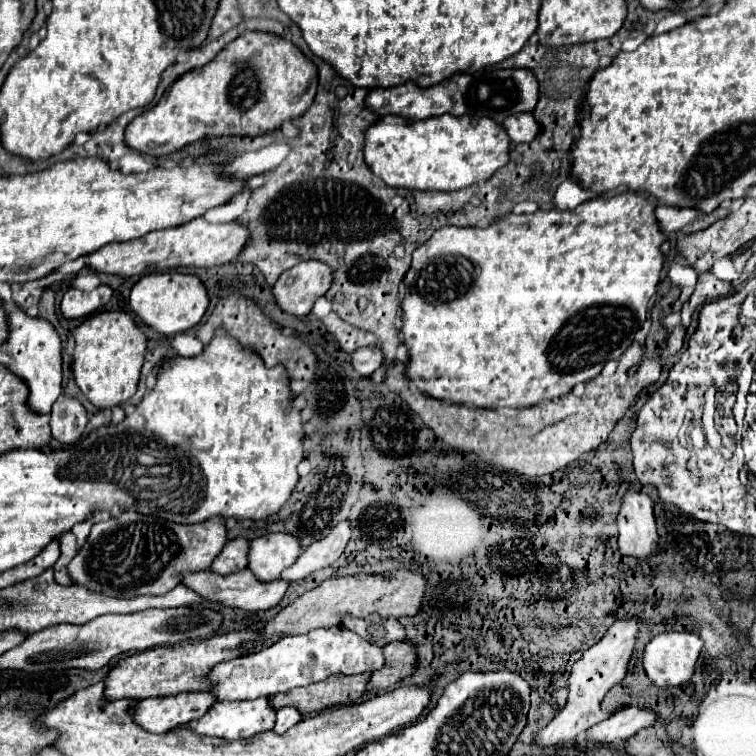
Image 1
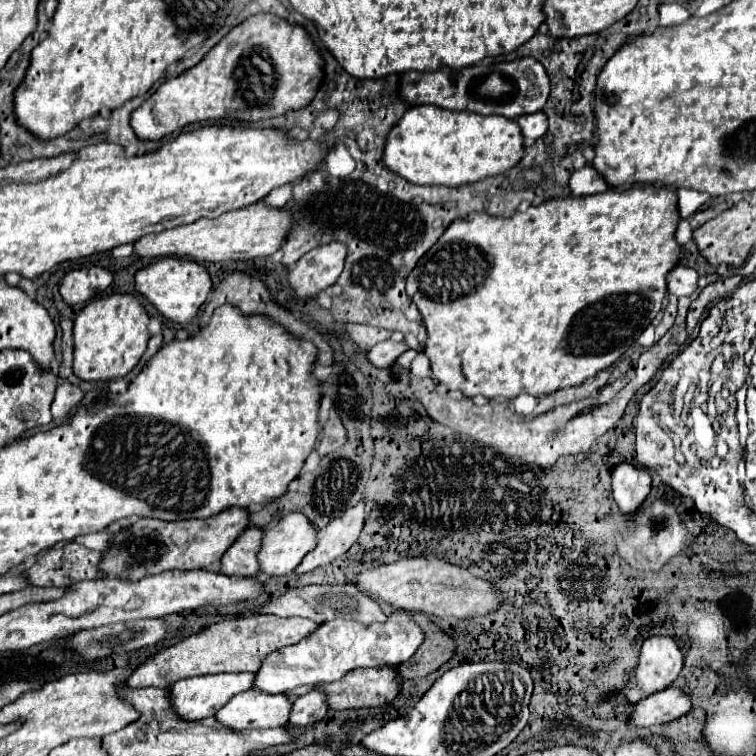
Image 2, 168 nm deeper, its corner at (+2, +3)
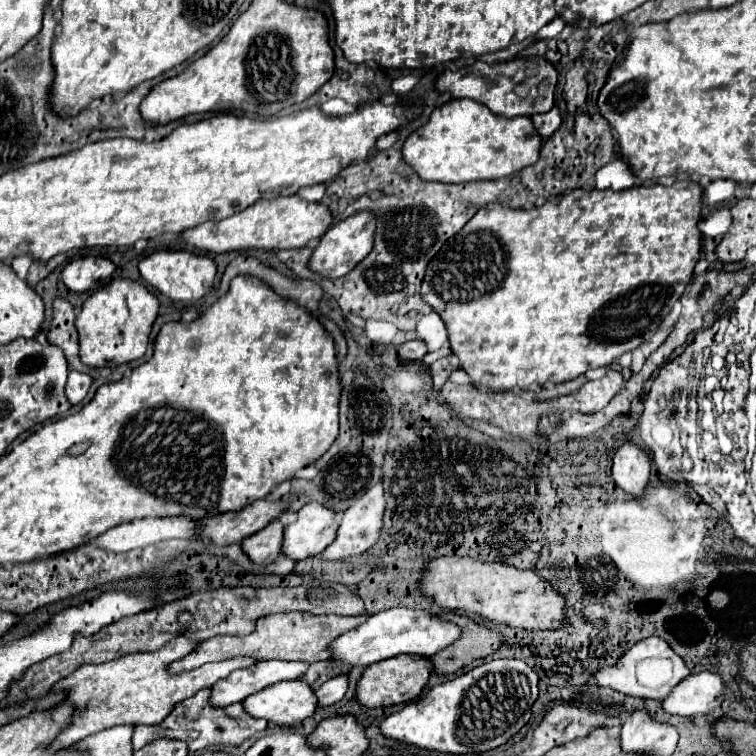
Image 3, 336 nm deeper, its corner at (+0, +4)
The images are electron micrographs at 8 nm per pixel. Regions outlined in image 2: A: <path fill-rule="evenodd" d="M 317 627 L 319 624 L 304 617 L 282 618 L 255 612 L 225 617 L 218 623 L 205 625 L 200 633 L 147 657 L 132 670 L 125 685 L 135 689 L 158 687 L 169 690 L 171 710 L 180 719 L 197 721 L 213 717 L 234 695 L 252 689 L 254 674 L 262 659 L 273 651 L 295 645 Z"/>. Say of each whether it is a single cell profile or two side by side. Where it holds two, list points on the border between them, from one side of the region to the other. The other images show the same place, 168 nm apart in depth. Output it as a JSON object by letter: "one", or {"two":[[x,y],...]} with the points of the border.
{"A":{"two":[[254,673],[250,671],[217,672],[215,674],[182,678],[167,689]]}}

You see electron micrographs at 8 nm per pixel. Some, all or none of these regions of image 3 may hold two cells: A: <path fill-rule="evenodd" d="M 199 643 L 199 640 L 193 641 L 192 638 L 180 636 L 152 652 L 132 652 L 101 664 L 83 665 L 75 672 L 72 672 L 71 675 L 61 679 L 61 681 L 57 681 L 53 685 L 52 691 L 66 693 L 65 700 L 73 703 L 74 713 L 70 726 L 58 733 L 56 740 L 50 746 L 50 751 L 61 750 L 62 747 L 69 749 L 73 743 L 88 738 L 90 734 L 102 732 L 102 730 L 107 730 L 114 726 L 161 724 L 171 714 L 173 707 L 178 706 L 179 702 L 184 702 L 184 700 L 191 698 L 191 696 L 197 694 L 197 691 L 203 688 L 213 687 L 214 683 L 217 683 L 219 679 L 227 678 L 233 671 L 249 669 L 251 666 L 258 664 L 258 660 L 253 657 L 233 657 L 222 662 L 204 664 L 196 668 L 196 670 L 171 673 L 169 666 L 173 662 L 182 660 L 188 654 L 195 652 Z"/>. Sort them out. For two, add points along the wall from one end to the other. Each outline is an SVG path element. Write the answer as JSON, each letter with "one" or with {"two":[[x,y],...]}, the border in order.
{"A":"one"}

